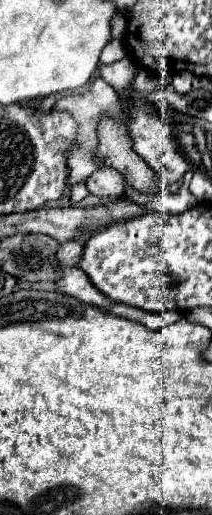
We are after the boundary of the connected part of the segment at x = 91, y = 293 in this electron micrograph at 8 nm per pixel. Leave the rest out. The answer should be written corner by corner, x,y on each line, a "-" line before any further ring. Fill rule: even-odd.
63,267
61,271
61,277
55,281
59,293
65,293
65,295
71,295
79,301
85,301
89,305
95,305
99,309
109,309
109,305
113,305
101,291
97,291
89,277
77,269
77,267

